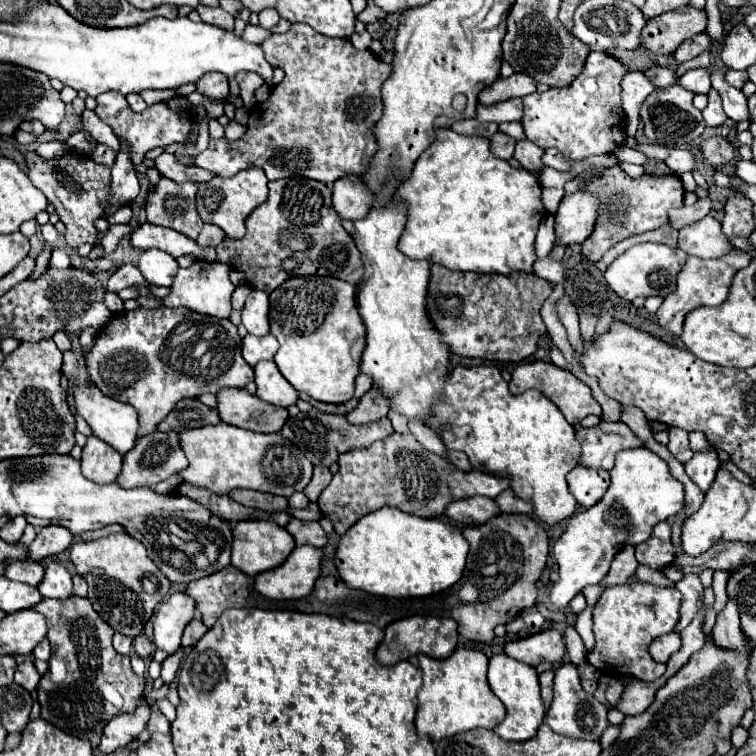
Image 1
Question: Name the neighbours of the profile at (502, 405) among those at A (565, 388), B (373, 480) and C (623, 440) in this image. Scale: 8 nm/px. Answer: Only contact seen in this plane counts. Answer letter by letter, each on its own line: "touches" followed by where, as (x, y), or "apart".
A: touches (546, 397)
B: touches (494, 474)
C: touches (578, 443)

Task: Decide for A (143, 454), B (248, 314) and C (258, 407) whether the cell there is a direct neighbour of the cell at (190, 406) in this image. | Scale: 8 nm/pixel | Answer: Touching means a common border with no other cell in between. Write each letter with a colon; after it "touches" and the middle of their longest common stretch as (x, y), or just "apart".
A: touches (168, 430)
B: apart
C: touches (218, 413)

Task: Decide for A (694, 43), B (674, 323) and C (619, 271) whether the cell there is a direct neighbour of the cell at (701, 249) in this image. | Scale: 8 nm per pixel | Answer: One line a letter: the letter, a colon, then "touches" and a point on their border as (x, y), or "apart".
A: apart
B: touches (710, 258)
C: touches (682, 250)

